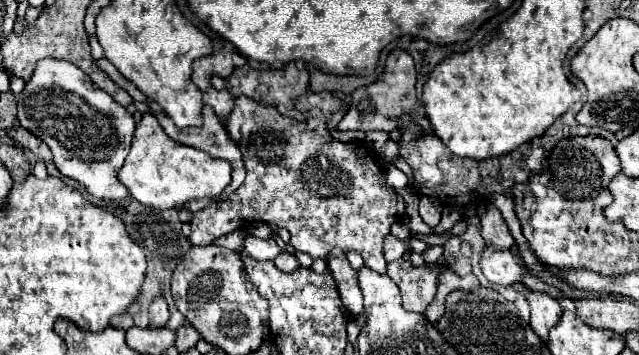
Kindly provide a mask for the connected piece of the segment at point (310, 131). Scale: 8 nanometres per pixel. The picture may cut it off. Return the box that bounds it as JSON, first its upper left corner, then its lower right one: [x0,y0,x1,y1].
[190,91,406,273]

